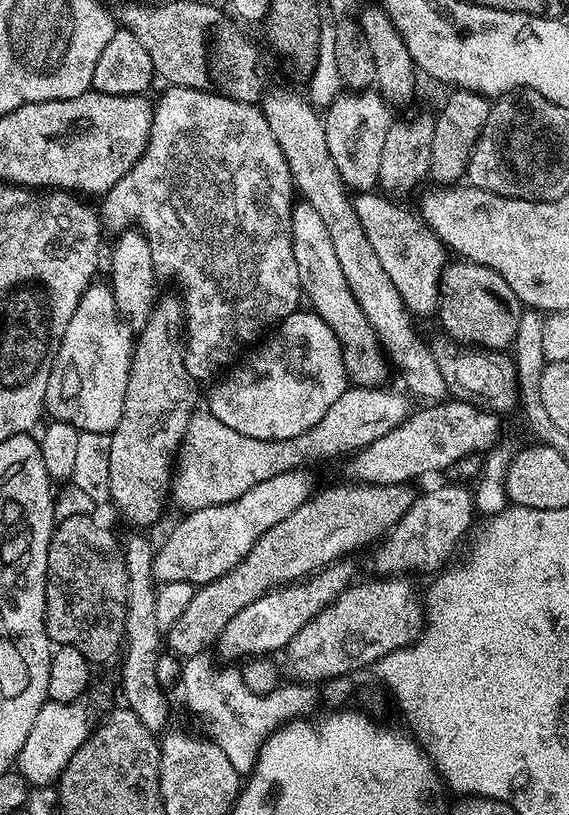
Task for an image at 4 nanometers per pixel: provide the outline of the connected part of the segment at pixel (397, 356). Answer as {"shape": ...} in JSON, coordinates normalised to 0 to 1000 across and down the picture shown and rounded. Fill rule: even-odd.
{"shape":[[[612,299],[612,309],[598,309],[598,304],[587,304],[591,317],[598,324],[598,329],[606,339],[606,344],[620,361],[629,375],[634,380],[638,391],[654,400],[661,407],[670,422],[675,425],[673,431],[680,434],[687,448],[703,456],[703,461],[712,471],[708,475],[722,483],[749,488],[756,493],[770,493],[782,490],[787,483],[787,472],[779,464],[775,455],[770,454],[770,447],[761,428],[749,422],[738,413],[731,412],[724,395],[722,387],[712,378],[705,364],[701,363],[692,348],[689,348],[682,337],[677,336],[673,329],[654,307],[649,304],[633,304],[633,299]]]}

